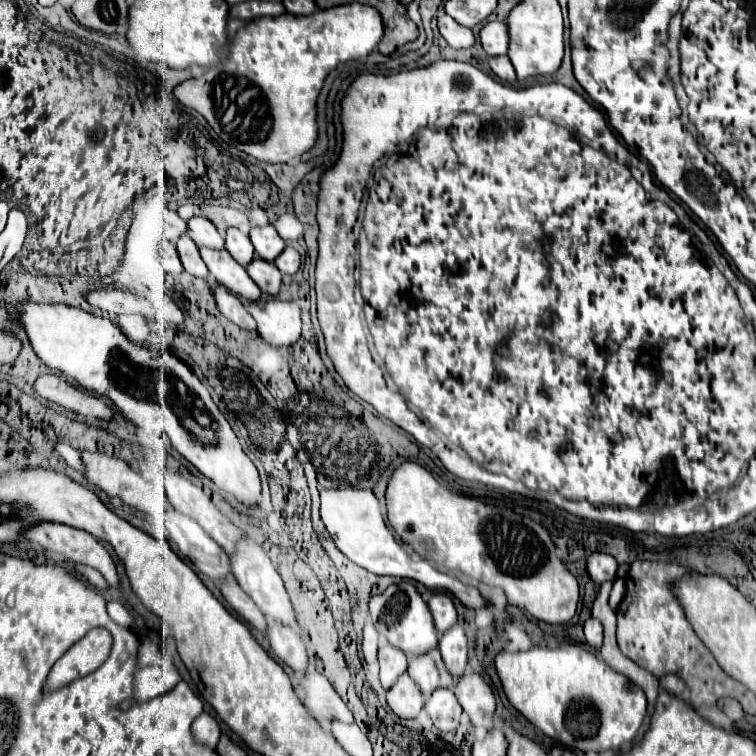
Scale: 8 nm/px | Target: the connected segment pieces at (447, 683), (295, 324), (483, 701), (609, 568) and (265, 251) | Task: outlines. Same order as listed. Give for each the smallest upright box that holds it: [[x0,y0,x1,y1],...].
[[408,650,454,698],[248,300,300,346],[454,672,496,730],[588,552,618,584],[250,226,284,262]]

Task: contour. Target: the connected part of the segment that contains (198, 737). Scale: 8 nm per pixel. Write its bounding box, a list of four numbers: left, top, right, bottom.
[192,714,220,748]

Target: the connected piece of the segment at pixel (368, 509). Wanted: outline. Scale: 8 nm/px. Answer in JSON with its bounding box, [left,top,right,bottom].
[320,488,486,608]

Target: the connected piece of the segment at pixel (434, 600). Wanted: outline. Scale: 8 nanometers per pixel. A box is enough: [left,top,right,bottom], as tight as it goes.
[428,594,456,636]

